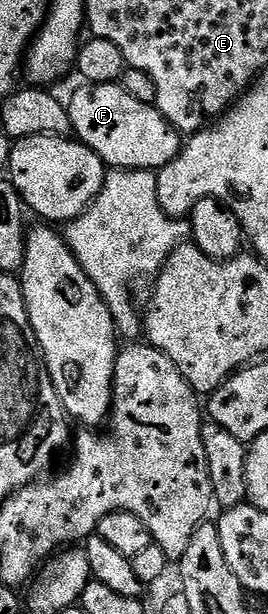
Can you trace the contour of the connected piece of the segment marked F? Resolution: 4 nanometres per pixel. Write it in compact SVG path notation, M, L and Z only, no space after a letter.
M118 84L78 85L80 88L66 101L71 119L72 133L87 144L103 160L108 169L158 170L173 157L181 147L180 133L168 122L154 104L137 102L133 94Z

